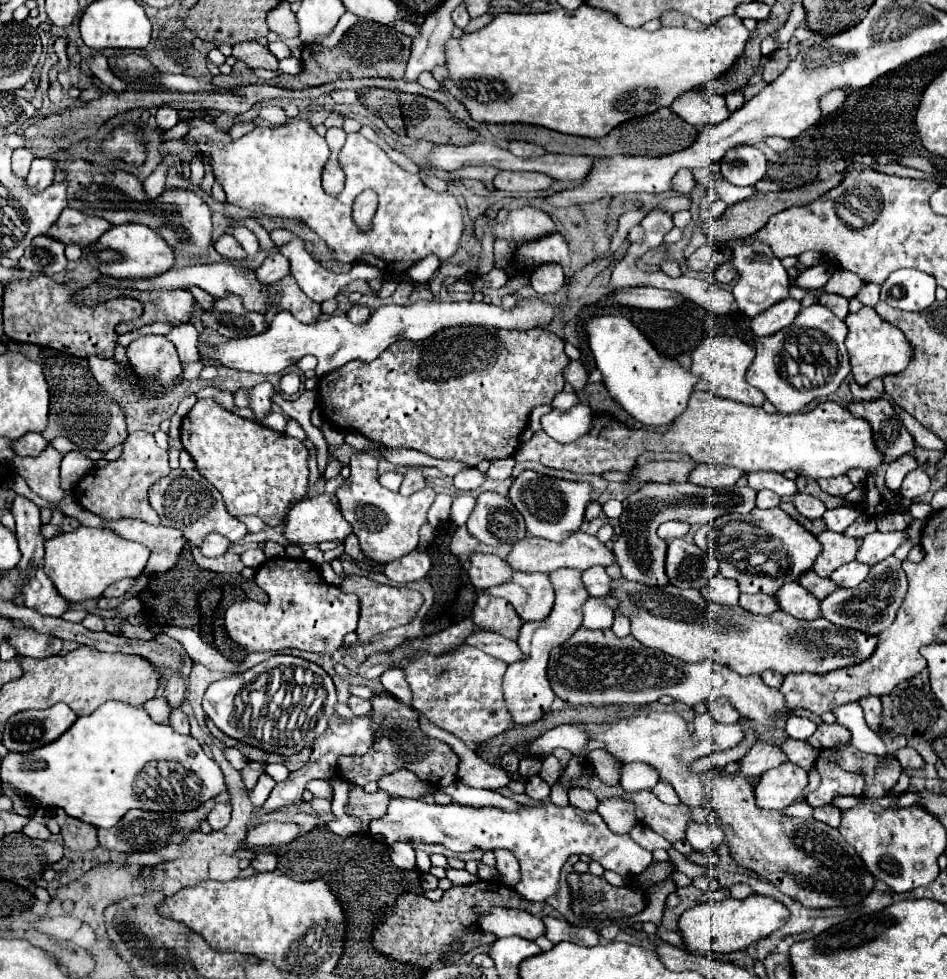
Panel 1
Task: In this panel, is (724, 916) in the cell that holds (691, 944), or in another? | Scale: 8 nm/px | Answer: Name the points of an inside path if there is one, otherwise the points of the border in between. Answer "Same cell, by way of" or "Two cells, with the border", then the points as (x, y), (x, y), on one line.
Same cell, by way of (704, 919), (712, 908)

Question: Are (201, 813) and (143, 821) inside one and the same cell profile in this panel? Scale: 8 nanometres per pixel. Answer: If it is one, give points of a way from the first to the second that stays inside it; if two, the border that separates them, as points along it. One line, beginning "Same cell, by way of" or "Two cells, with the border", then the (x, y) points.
Same cell, by way of (172, 829)

